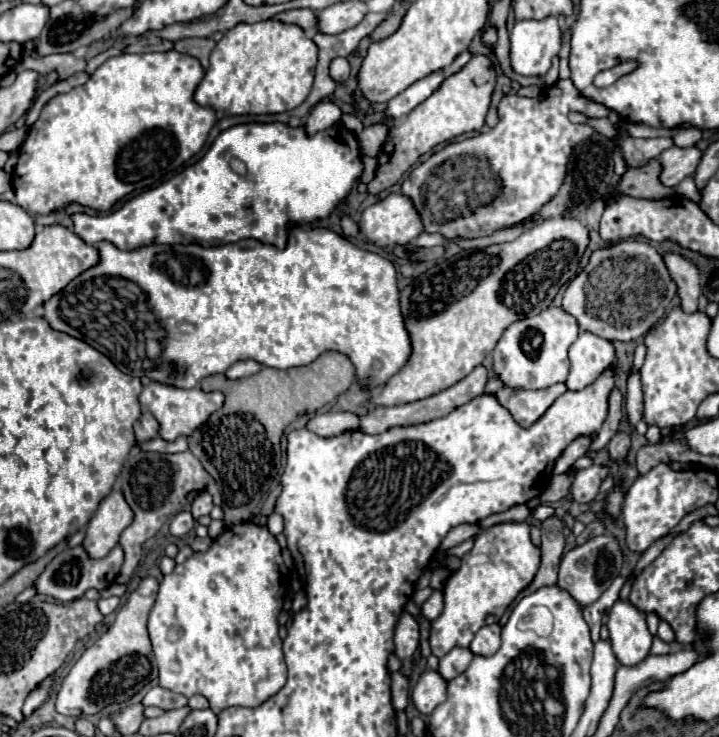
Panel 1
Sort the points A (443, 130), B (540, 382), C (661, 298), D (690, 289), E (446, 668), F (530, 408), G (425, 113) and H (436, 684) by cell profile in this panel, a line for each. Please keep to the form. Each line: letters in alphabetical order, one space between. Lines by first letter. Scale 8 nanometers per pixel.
A G
B
C
D
E
F
H

